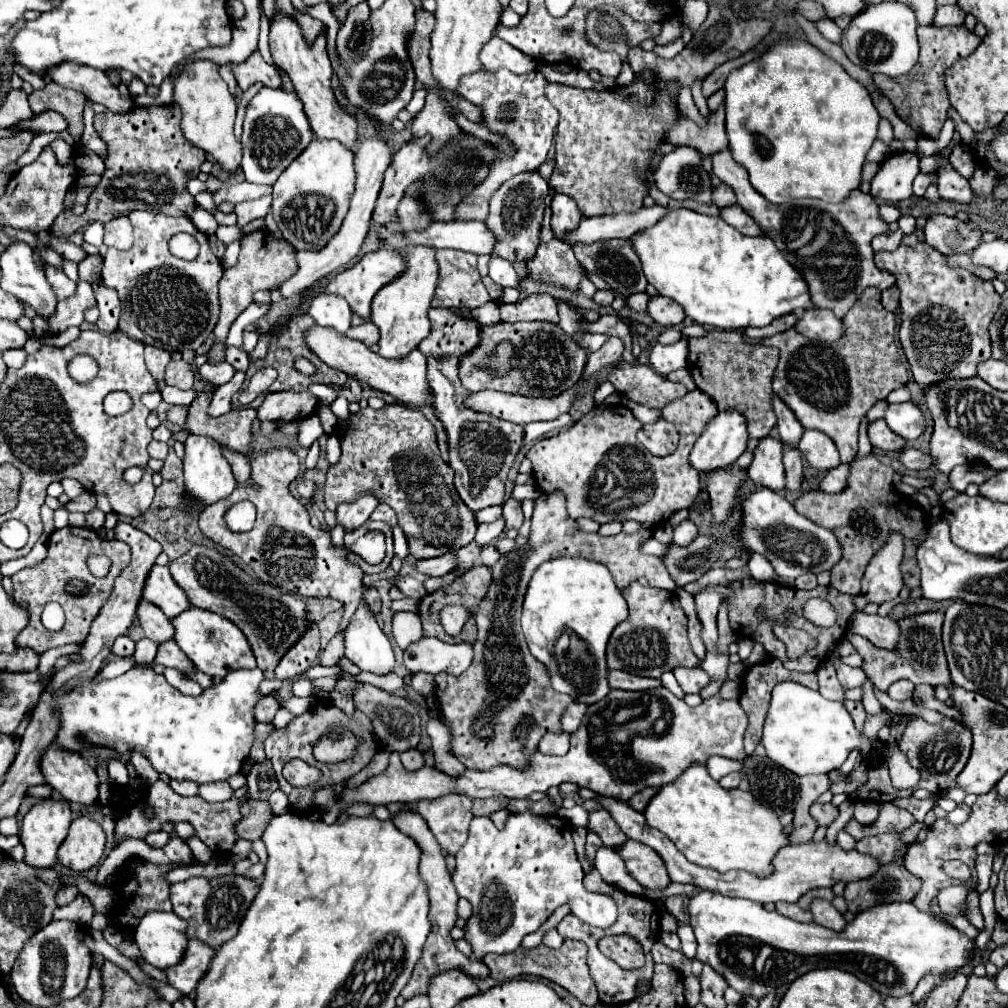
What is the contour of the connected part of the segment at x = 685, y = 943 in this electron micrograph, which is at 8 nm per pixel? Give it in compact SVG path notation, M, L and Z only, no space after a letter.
M679 926L677 928L677 936L681 938L681 952L687 958L695 958L695 950L697 950L697 942L695 942L695 934L691 930L691 926Z

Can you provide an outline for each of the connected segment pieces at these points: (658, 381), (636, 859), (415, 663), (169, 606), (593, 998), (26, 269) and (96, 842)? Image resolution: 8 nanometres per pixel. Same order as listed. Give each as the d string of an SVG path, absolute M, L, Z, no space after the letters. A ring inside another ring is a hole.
M621 360L619 366L613 370L609 382L619 394L625 394L633 402L651 408L663 408L671 400L687 394L687 388L683 384L675 384L659 376L651 366L629 364L625 360Z
M627 840L621 846L619 856L625 860L625 866L627 866L629 874L641 886L645 886L649 890L663 890L663 888L669 886L671 878L667 874L665 862L649 846L643 846L641 842L635 842L635 840Z
M421 638L405 650L405 666L415 672L439 674L447 672L453 676L463 674L473 660L473 646L469 642L447 644L439 638Z
M153 566L149 572L149 578L145 582L143 598L155 606L159 606L167 618L179 616L187 606L191 606L189 598L183 594L183 590L175 584L171 572L167 566Z
M565 940L561 948L553 950L553 948L547 948L545 944L541 944L541 948L533 948L533 950L515 950L511 954L487 954L483 958L483 962L489 966L491 970L491 978L495 978L497 982L505 982L505 980L513 980L513 978L519 978L521 974L527 974L527 976L541 976L541 978L547 978L559 986L563 986L565 990L569 990L581 1004L587 1004L587 1006L595 1006L599 1004L599 998L597 998L597 988L593 984L593 978L589 974L589 966L587 966L587 946L579 940Z
M15 242L1 254L1 286L19 302L29 304L37 316L51 318L57 310L57 298L45 278L45 270L33 260L33 250L25 242Z
M79 816L71 822L69 834L59 848L59 862L75 872L89 870L101 860L103 846L103 828L89 816Z

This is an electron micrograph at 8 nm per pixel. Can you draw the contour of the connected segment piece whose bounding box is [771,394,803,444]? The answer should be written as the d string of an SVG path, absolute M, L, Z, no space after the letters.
M775 394L771 398L771 406L773 406L773 412L777 416L777 430L779 430L781 440L787 444L797 444L801 434L803 434L803 426L795 418L793 410Z

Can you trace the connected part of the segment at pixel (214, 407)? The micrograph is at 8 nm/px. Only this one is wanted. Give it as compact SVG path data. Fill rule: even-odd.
M237 372L227 384L221 384L217 388L217 392L213 394L213 398L211 398L211 404L207 408L207 414L209 416L223 416L223 414L227 414L231 410L231 396L235 392L239 392L243 380L245 380L245 376L241 372Z

